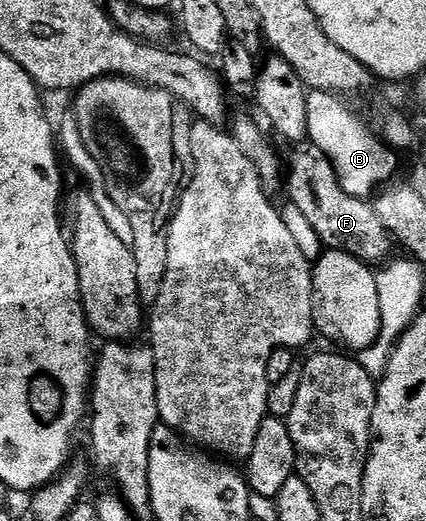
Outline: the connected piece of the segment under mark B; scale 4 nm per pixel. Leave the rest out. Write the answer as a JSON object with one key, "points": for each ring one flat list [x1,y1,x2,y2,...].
{"points":[[311,92,308,95,308,132,309,140,322,155,335,167,337,178,347,192,356,194,375,194,392,179,395,172,396,153,378,135,367,129,367,124,346,104,342,95,333,92]]}

